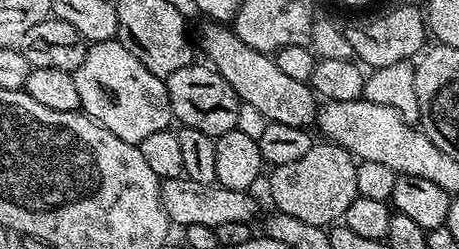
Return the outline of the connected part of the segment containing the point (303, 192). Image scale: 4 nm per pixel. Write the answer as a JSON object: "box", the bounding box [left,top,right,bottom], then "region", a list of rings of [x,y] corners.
{"box":[269,143,359,227],"region":[[[315,143],[301,159],[295,159],[293,163],[275,165],[269,170],[270,201],[277,212],[292,215],[292,219],[301,219],[304,223],[323,227],[333,226],[345,218],[348,207],[359,196],[356,187],[357,170],[358,161],[354,154],[348,152],[344,147],[333,143]]]}

